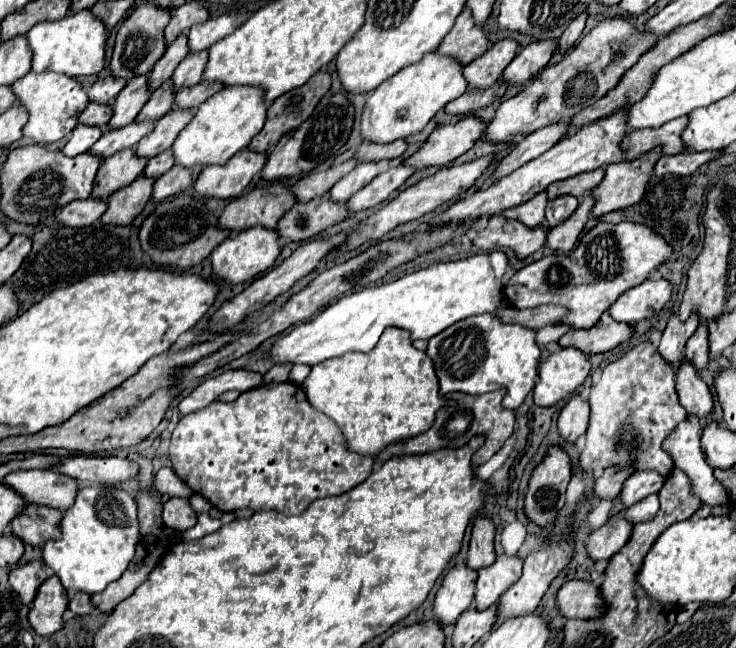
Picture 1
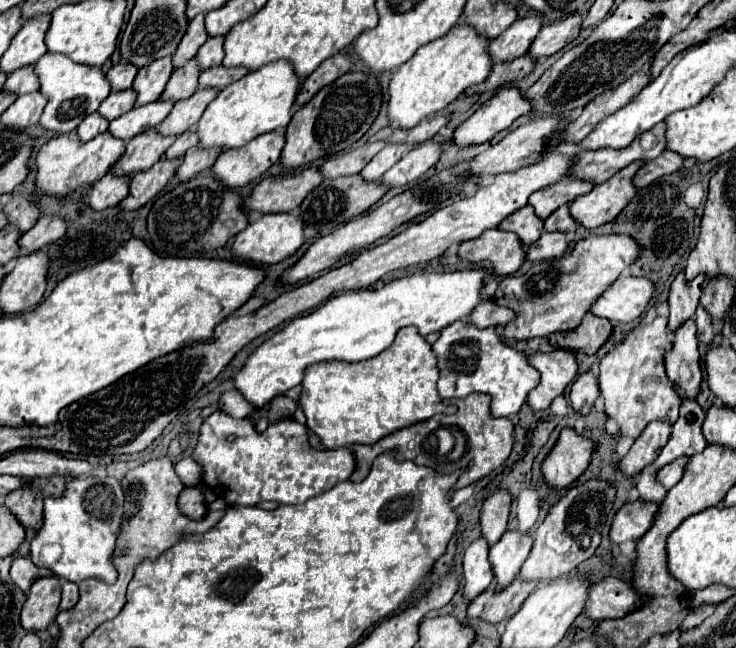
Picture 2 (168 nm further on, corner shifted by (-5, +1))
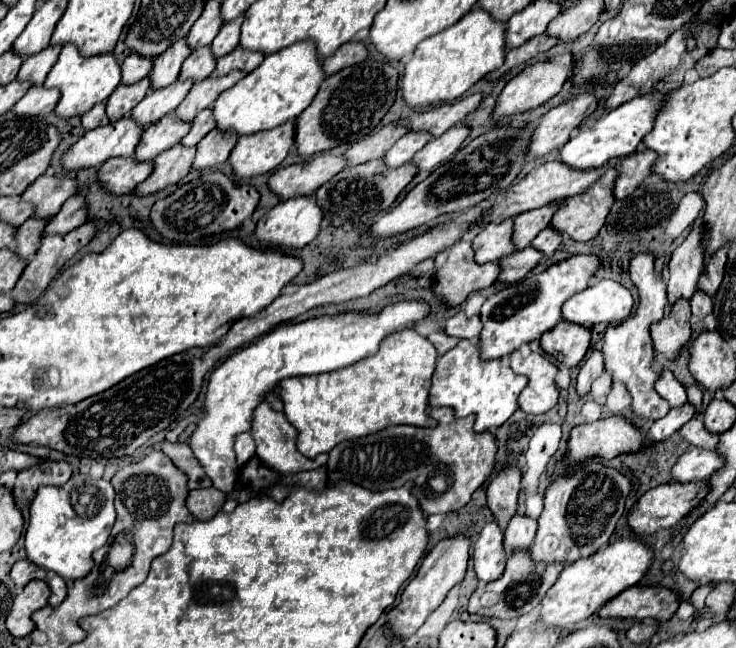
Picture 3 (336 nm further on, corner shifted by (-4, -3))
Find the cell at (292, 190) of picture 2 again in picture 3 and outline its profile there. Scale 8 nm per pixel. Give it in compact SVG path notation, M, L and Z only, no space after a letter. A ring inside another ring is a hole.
M319 153L309 163L279 167L271 175L269 187L273 193L281 195L283 199L311 195L333 175L337 175L345 165L347 165L347 159L343 159L343 155Z

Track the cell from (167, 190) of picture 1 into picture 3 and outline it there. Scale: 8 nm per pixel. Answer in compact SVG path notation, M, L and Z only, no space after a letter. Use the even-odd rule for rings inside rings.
M209 131L209 135L203 137L203 141L197 145L197 155L193 161L195 169L205 169L205 167L215 167L221 165L229 159L231 149L235 147L239 135L231 135L231 131L227 131L227 135L219 135L219 131Z

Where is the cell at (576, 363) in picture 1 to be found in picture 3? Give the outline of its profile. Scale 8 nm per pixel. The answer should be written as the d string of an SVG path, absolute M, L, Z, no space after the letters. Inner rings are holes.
M513 351L509 359L511 369L529 379L527 387L519 395L519 409L531 415L549 411L559 399L559 391L555 387L557 367L539 353L531 353L527 359L523 359L519 351Z

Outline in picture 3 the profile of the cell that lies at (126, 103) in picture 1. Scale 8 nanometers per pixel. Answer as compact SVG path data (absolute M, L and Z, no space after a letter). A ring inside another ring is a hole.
M187 37L175 41L163 55L157 55L155 65L153 65L151 73L149 73L153 89L167 87L169 83L177 81L181 65L189 55L191 55L191 47L187 45Z

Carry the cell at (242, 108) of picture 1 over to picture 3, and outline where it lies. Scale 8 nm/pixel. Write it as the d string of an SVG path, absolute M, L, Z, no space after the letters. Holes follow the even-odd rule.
M295 43L295 47L285 47L279 55L265 55L265 61L255 71L223 91L213 103L217 129L233 129L239 135L251 135L297 119L317 95L323 79L323 63L315 59L315 43Z

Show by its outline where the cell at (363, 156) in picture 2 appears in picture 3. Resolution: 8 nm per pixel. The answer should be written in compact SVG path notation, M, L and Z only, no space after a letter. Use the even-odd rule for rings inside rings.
M393 121L393 123L385 125L379 133L357 141L357 143L345 153L345 157L347 157L349 163L353 163L353 165L359 165L359 163L365 163L365 161L371 161L371 159L379 159L379 157L383 157L383 155L393 147L393 143L395 143L399 137L403 137L407 131L409 131L409 127L397 125L397 121Z

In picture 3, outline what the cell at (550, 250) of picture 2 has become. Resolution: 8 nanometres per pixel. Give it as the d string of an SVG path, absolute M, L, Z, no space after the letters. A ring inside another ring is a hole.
M527 247L523 251L515 251L515 255L507 255L499 261L501 273L497 277L497 281L513 285L517 281L521 281L529 271L533 271L539 263L539 259L543 257L543 253L535 251L533 247Z

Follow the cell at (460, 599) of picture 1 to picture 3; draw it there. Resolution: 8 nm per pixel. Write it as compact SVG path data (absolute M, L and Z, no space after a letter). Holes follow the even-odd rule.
M489 521L479 533L473 545L473 561L481 583L489 583L501 577L507 563L507 553L503 547L503 529L495 521Z

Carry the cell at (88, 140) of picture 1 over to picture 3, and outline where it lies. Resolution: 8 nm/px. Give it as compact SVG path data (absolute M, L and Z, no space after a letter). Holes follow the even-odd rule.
M105 103L95 105L91 111L87 111L87 115L83 115L83 127L87 131L101 127L101 125L107 125L107 123L109 123L109 119L107 119L107 113L105 113Z

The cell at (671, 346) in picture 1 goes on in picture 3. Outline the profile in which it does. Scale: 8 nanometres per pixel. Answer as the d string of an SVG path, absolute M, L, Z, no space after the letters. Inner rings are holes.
M697 221L687 235L687 239L671 253L669 279L667 279L667 299L673 305L677 299L691 299L697 289L697 279L705 267L705 223Z

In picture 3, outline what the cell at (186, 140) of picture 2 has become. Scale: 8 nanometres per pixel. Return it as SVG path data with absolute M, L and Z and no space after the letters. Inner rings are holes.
M207 107L207 109L203 109L195 119L193 119L193 127L191 127L191 131L181 139L181 143L183 145L197 145L211 129L215 129L215 119L213 119L213 115L211 115L211 107Z

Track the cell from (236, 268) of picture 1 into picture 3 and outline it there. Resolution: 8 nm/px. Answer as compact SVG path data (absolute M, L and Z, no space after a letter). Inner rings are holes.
M315 195L293 197L293 199L287 199L283 203L275 205L271 211L267 211L261 217L261 221L257 223L257 229L255 229L255 237L261 241L261 245L287 249L289 253L295 253L317 237L321 221L323 221L323 213L319 211Z

